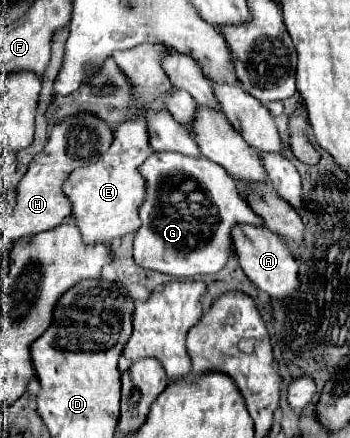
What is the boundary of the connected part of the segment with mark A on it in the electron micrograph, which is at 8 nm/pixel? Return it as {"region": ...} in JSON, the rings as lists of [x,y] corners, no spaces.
{"region":[[[249,225],[233,227],[233,251],[237,253],[243,273],[261,291],[269,293],[269,297],[285,299],[293,295],[295,289],[299,289],[299,275],[297,275],[299,267],[289,251],[289,243],[285,243],[281,235],[273,235],[273,231],[269,231],[267,227],[249,227]]]}

